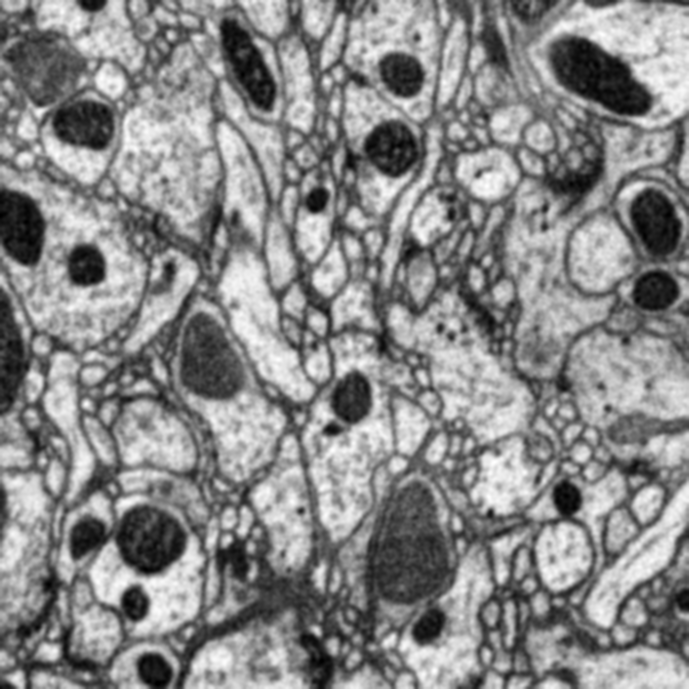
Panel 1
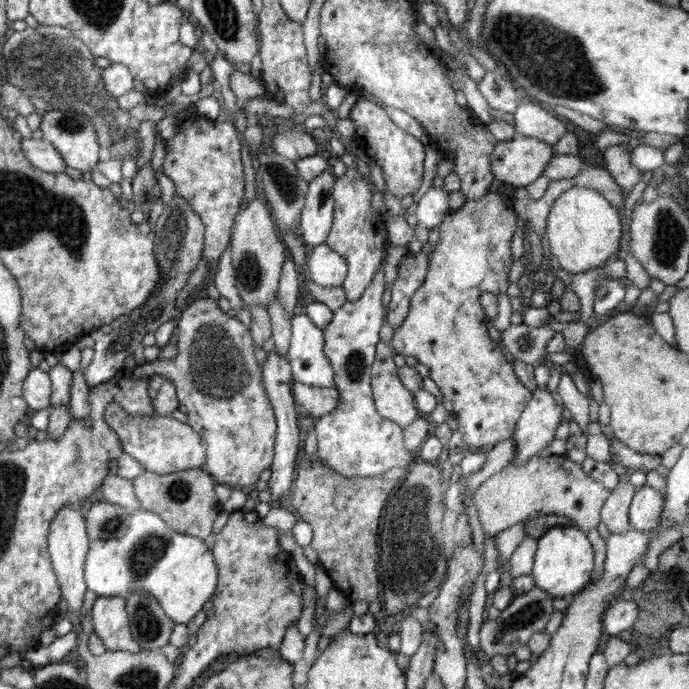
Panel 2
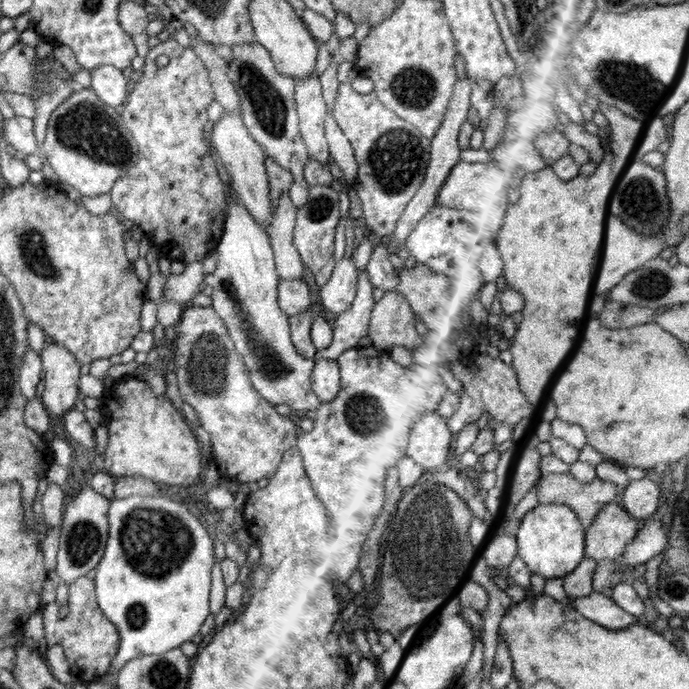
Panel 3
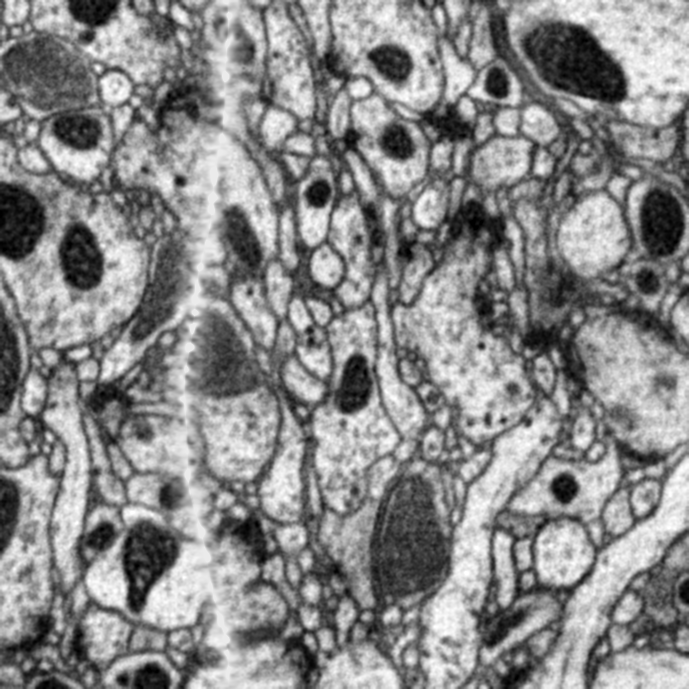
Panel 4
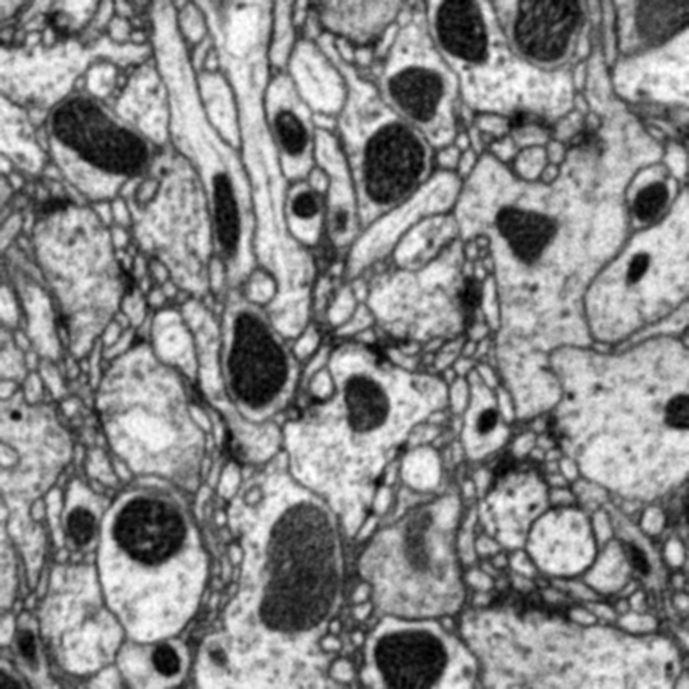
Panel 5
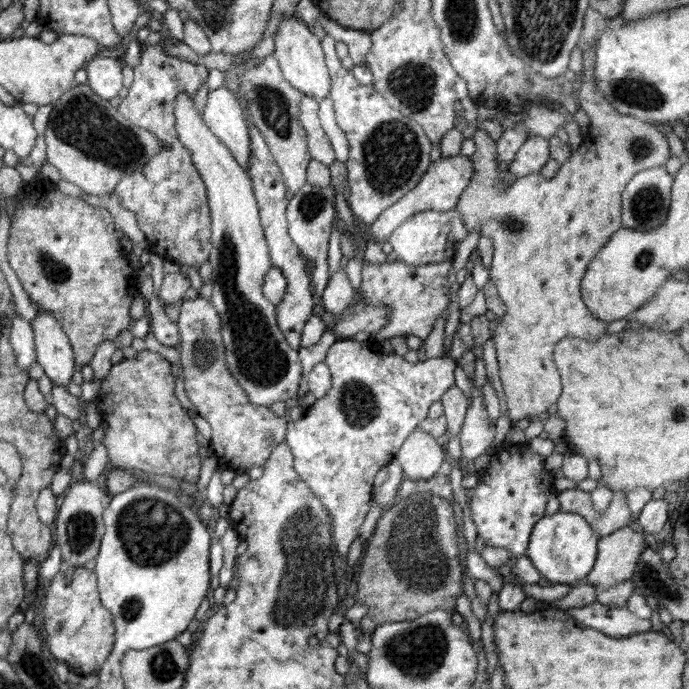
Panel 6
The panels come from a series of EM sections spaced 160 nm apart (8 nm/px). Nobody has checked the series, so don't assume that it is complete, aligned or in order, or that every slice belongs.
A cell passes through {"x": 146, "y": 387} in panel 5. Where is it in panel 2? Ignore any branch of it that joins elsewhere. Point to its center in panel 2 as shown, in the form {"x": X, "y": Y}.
{"x": 163, "y": 445}

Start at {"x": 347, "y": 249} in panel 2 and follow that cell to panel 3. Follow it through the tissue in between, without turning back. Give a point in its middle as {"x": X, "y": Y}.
{"x": 351, "y": 325}

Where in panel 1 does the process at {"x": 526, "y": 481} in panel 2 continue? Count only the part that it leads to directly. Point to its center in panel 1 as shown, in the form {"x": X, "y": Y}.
{"x": 589, "y": 503}

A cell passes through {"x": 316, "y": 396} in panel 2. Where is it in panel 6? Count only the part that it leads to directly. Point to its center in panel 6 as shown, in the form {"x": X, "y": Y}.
{"x": 269, "y": 370}

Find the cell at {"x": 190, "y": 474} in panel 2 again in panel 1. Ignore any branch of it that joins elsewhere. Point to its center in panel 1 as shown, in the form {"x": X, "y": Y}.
{"x": 164, "y": 486}

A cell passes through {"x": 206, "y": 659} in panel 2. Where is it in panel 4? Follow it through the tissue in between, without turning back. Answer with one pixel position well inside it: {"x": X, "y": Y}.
{"x": 244, "y": 602}

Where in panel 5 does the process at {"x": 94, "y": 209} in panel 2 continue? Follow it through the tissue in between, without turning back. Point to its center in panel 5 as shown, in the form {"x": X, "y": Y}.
{"x": 76, "y": 251}

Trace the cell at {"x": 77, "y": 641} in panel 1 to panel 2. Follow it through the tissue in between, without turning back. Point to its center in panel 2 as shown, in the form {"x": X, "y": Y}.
{"x": 110, "y": 615}

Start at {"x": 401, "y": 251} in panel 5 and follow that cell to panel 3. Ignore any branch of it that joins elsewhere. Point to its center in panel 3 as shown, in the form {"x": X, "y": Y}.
{"x": 443, "y": 241}

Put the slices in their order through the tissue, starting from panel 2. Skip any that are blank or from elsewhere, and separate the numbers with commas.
2, 4, 1, 3, 6, 5

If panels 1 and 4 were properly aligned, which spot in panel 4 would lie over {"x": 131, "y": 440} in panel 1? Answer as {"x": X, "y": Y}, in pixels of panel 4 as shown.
{"x": 131, "y": 446}

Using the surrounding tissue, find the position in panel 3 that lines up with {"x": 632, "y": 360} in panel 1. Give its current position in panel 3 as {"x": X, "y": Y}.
{"x": 621, "y": 349}

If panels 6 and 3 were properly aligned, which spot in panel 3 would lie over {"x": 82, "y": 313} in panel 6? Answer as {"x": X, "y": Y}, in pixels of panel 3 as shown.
{"x": 83, "y": 320}

